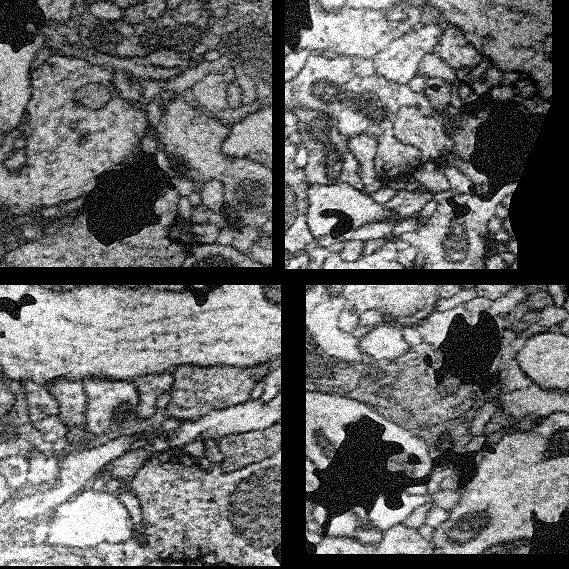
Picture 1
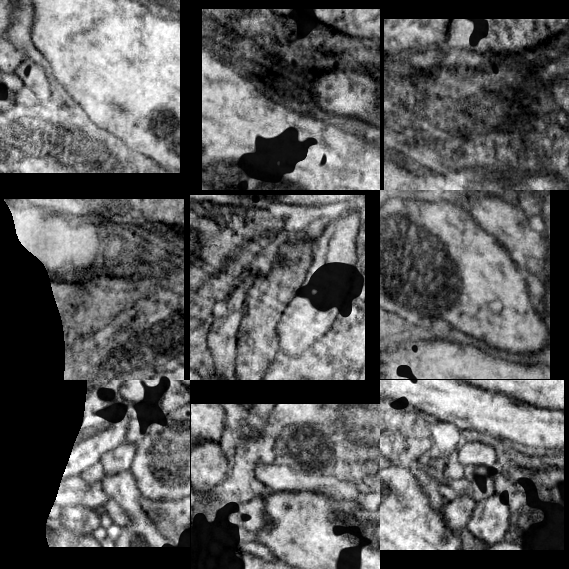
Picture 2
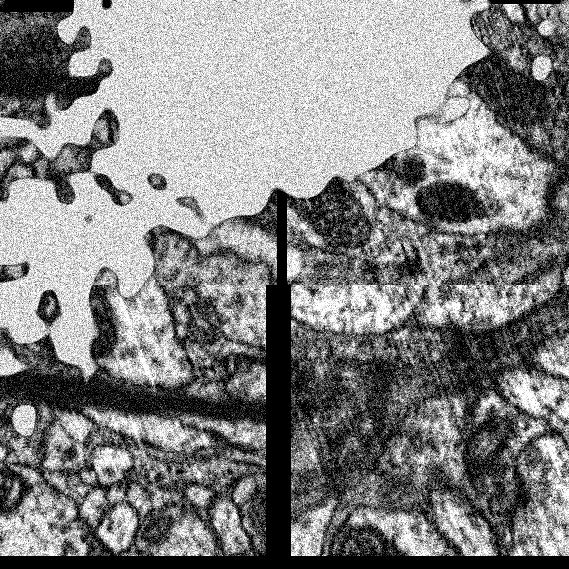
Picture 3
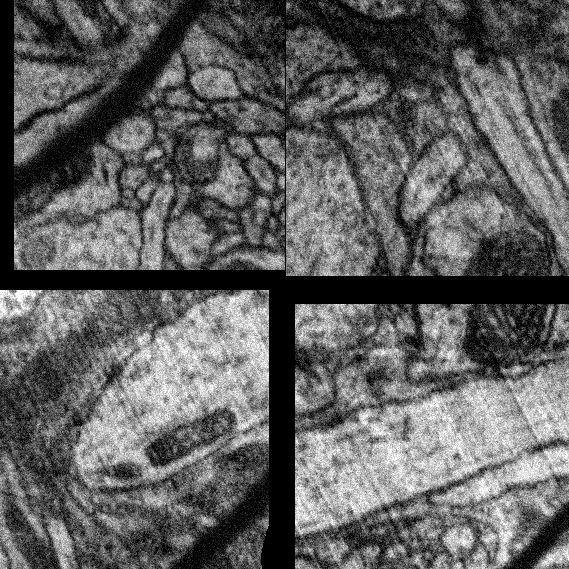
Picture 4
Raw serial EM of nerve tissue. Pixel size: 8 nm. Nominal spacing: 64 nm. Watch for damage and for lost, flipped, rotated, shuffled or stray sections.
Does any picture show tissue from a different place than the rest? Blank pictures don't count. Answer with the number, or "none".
1

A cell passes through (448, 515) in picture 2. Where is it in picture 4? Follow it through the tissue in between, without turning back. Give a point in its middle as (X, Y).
(475, 568)

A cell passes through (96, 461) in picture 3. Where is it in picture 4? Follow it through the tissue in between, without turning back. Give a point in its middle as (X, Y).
(459, 541)

